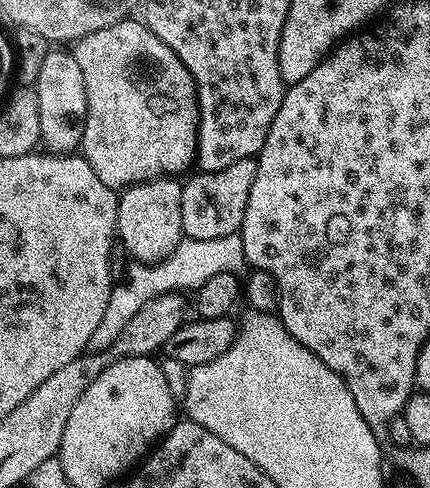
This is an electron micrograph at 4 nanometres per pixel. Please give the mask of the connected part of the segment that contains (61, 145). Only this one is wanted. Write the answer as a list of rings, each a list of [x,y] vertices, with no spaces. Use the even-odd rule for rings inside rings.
[[[54,47],[44,56],[39,79],[32,86],[38,96],[40,107],[41,144],[51,153],[70,155],[82,144],[86,122],[86,88],[84,75],[76,63],[73,52],[66,53],[62,47]]]

